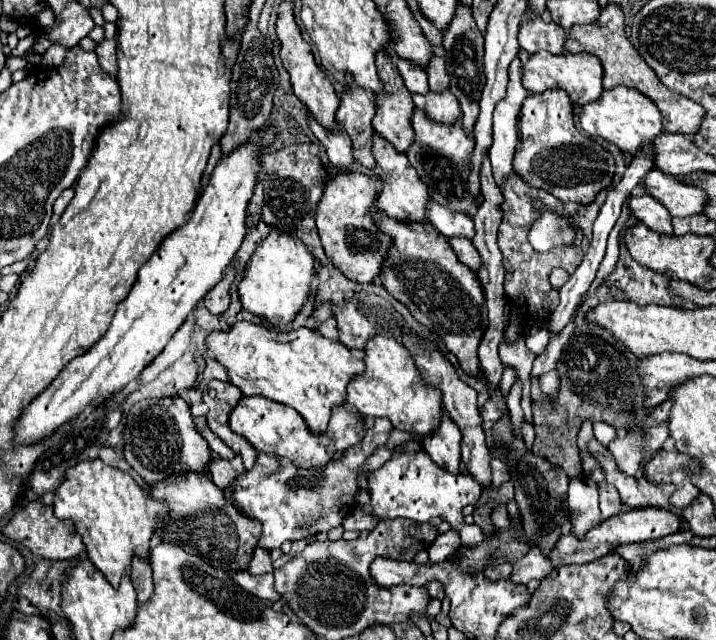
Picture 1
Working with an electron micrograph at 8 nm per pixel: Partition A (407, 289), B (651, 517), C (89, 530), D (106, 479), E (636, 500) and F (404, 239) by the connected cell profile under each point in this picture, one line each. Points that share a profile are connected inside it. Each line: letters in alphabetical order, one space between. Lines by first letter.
A F
B
C D
E

